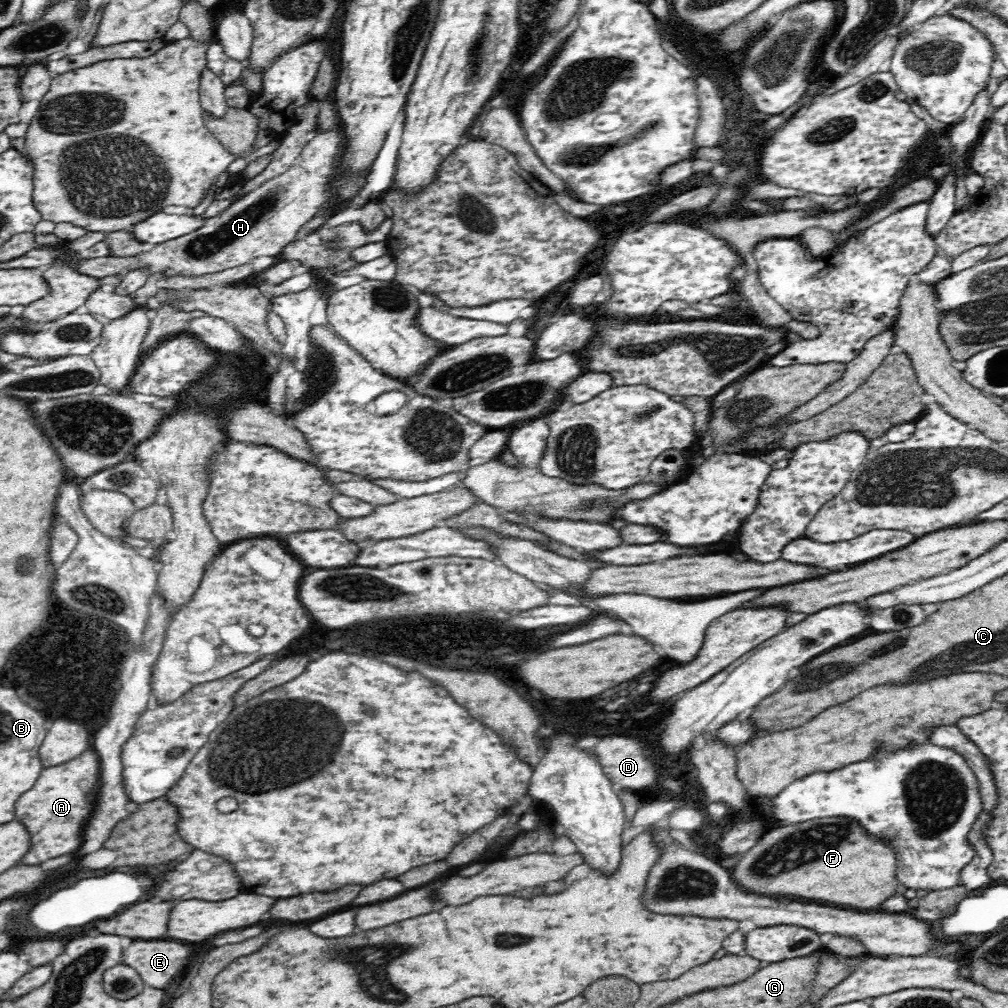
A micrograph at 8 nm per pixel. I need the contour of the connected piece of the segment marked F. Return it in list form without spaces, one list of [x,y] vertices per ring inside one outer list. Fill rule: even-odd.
[[[836,816],[836,818],[822,818],[808,820],[799,824],[787,824],[779,828],[769,830],[756,846],[750,848],[744,858],[736,860],[738,866],[734,868],[734,878],[746,891],[752,893],[785,896],[793,898],[806,898],[817,900],[824,905],[836,904],[836,906],[848,906],[866,910],[877,908],[882,902],[886,902],[890,896],[896,895],[898,890],[898,878],[896,878],[896,852],[892,846],[884,840],[884,844],[878,840],[872,840],[874,836],[866,836],[866,830],[860,828],[858,822],[852,818]]]

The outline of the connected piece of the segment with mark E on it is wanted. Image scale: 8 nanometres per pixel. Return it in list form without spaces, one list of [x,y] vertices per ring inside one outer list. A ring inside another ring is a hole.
[[[134,940],[122,956],[122,963],[131,966],[148,987],[165,989],[176,976],[184,975],[192,950],[180,942],[166,940]]]

